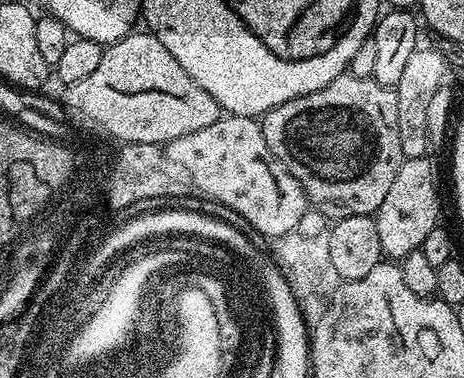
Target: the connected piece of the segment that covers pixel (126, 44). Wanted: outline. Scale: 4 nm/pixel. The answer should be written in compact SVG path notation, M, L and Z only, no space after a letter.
M134 30L108 45L99 58L99 67L92 74L60 90L61 100L69 110L126 144L164 146L183 134L211 126L211 122L220 120L223 115L215 98L171 58L171 50L148 30Z

